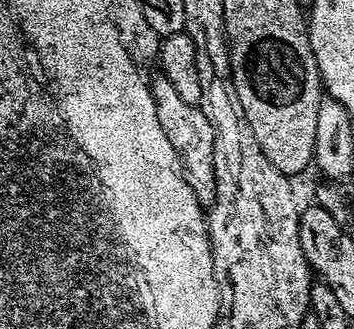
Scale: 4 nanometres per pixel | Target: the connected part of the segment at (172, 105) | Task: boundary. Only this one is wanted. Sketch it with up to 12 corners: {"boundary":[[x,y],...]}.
{"boundary":[[165,76],[150,82],[157,119],[185,183],[215,200],[213,127]]}

